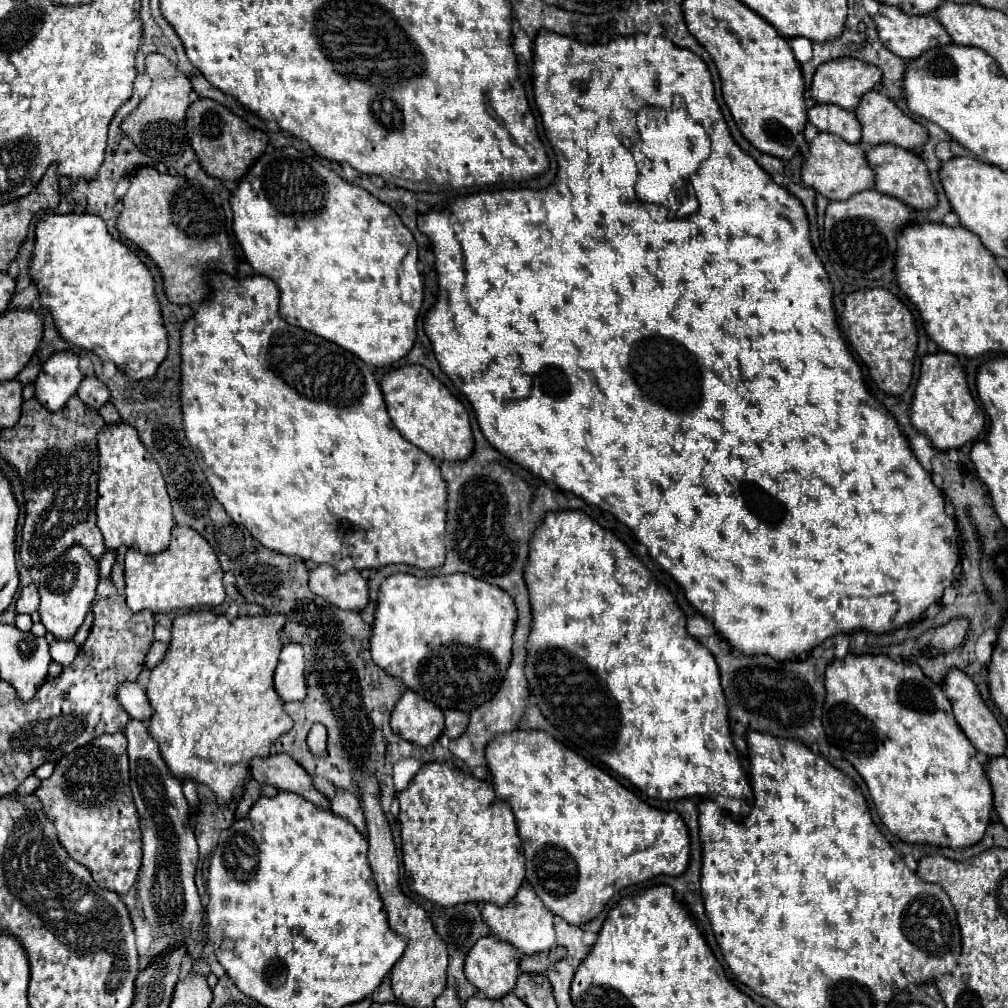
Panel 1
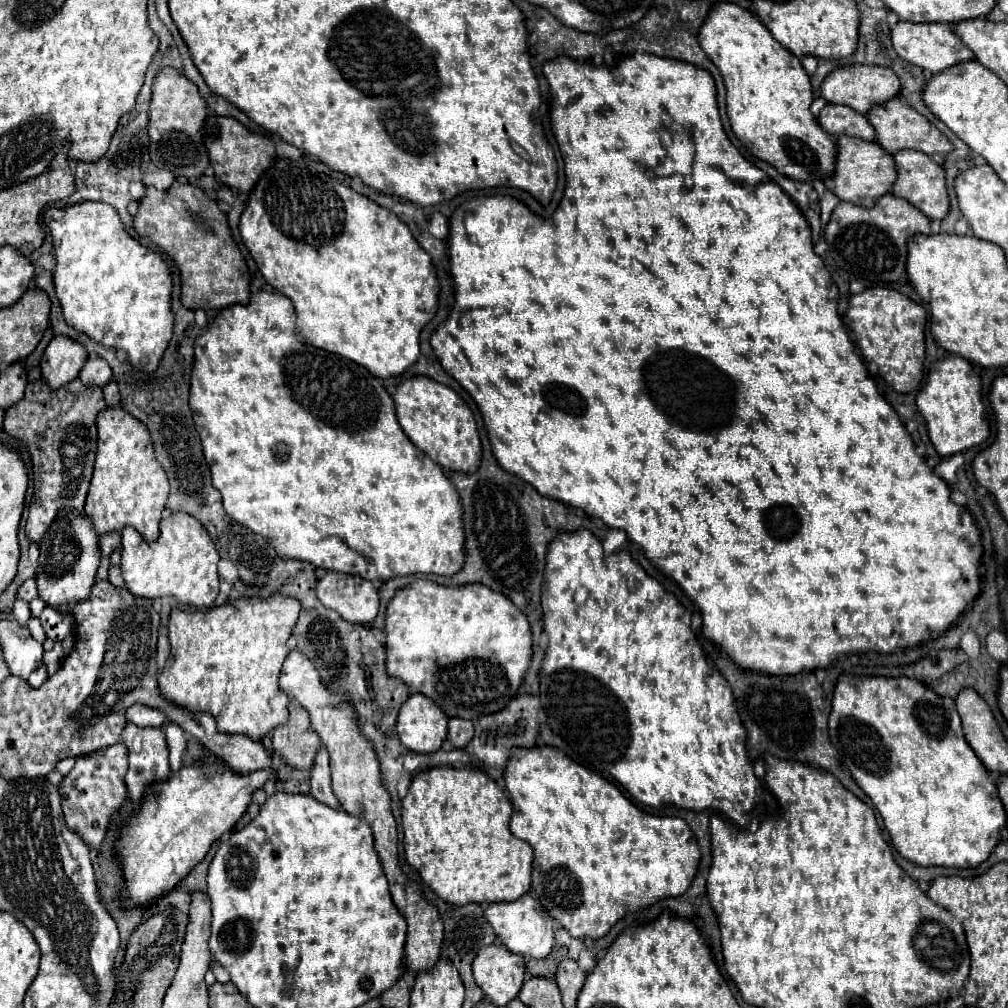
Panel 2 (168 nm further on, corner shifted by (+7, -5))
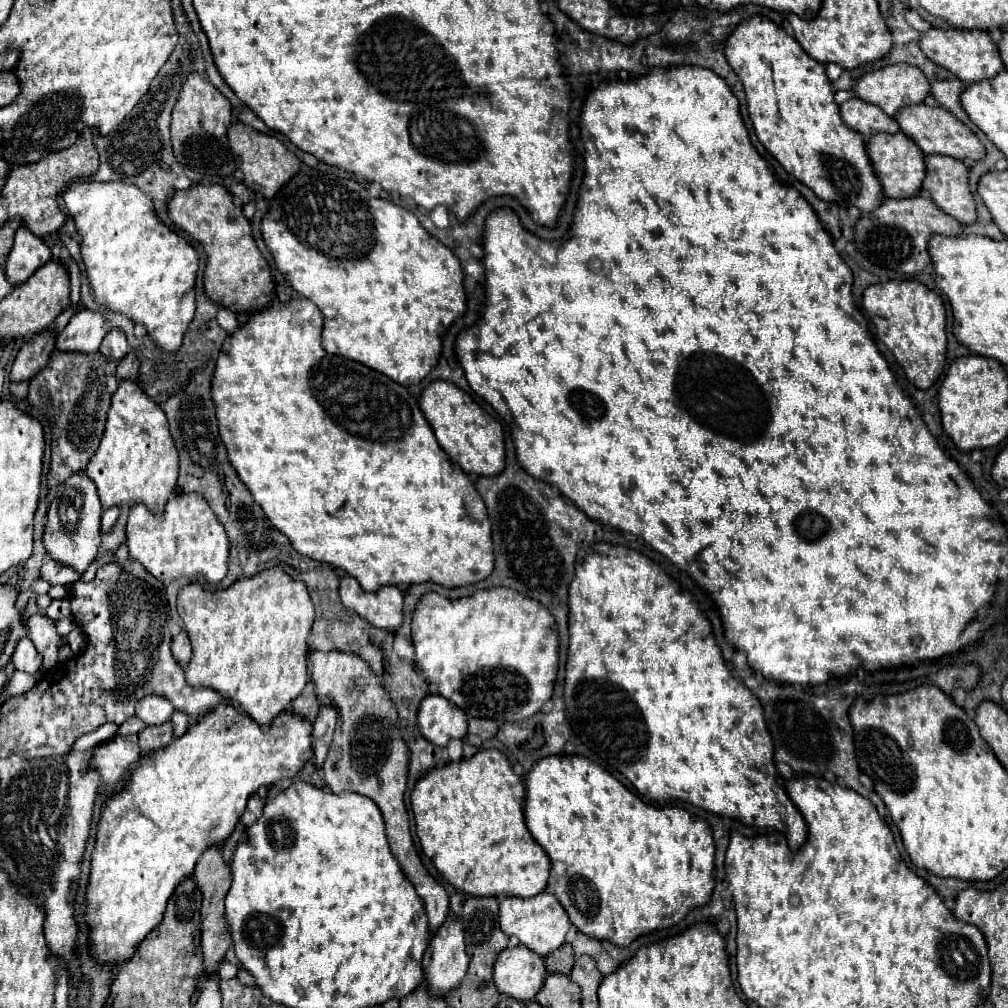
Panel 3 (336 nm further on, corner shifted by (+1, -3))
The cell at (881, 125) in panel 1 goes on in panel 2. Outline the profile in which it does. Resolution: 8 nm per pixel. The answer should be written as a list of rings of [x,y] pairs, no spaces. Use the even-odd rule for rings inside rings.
[[[895,99],[873,105],[867,113],[867,121],[875,129],[875,143],[881,149],[885,149],[887,153],[897,153],[901,149],[917,149],[917,151],[927,153],[927,155],[933,155],[933,153],[945,155],[953,149],[951,143],[923,115],[919,115],[911,107],[905,107],[903,103],[897,103]]]

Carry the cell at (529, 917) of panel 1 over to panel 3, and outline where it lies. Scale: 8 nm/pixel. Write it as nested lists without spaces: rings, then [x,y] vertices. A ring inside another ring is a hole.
[[[543,891],[531,899],[505,897],[499,903],[499,921],[501,921],[501,929],[509,937],[511,935],[517,937],[521,945],[525,945],[527,949],[531,949],[543,957],[555,949],[559,949],[565,943],[565,935],[571,927],[565,909],[561,907],[561,903],[555,899],[555,895],[551,891]]]

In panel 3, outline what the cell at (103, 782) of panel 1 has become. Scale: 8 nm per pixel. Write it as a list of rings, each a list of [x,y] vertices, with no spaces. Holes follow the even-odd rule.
[[[115,735],[107,743],[95,747],[93,767],[99,771],[105,787],[115,787],[121,783],[123,775],[141,757],[137,735]]]

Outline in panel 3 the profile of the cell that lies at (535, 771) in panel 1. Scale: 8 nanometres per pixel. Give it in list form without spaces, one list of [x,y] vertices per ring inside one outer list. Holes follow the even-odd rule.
[[[555,755],[555,757],[539,759],[533,765],[533,769],[527,773],[525,785],[527,785],[525,823],[527,823],[529,831],[531,831],[531,835],[535,837],[535,841],[551,857],[553,869],[551,869],[549,889],[555,893],[555,897],[559,899],[559,903],[565,907],[565,911],[567,911],[571,923],[577,927],[577,931],[581,931],[581,933],[585,933],[585,935],[589,935],[593,939],[599,939],[599,941],[609,941],[609,943],[619,945],[619,947],[629,947],[639,935],[647,935],[651,931],[669,929],[669,927],[677,925],[679,921],[683,921],[689,911],[693,911],[693,909],[703,907],[703,905],[709,903],[713,887],[715,887],[715,877],[713,877],[713,869],[715,869],[715,845],[713,845],[711,827],[709,827],[709,823],[705,819],[695,817],[689,811],[679,809],[679,807],[653,807],[653,805],[641,801],[635,793],[631,793],[625,785],[621,785],[603,767],[599,767],[591,759],[579,757],[579,755],[563,755],[563,757]]]

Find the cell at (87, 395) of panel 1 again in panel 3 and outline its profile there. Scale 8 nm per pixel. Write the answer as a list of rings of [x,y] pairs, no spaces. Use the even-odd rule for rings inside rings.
[[[119,327],[111,329],[111,331],[105,335],[99,351],[101,351],[103,355],[115,357],[115,359],[121,359],[123,355],[127,355],[127,353],[129,353],[129,345],[127,345],[125,333],[123,333]]]

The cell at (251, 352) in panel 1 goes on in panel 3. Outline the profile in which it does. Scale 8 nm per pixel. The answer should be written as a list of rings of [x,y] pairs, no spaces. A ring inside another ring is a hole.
[[[295,297],[287,303],[273,303],[269,309],[251,315],[249,321],[223,343],[223,351],[219,353],[215,377],[213,377],[213,397],[217,405],[219,431],[223,443],[227,445],[229,461],[231,465],[235,465],[235,471],[239,473],[241,481],[247,487],[251,487],[255,501],[259,501],[271,523],[291,539],[295,551],[315,561],[325,561],[331,563],[333,567],[347,571],[367,591],[379,591],[385,585],[399,585],[399,583],[413,585],[413,583],[427,583],[427,581],[453,589],[453,587],[473,585],[489,577],[495,567],[495,555],[493,555],[491,521],[489,521],[487,507],[479,497],[473,479],[459,465],[453,465],[447,453],[439,447],[435,433],[419,407],[415,389],[399,385],[389,377],[385,379],[385,375],[351,359],[329,355],[321,347],[321,331],[323,331],[323,313],[317,309],[317,305],[313,305],[303,297]]]

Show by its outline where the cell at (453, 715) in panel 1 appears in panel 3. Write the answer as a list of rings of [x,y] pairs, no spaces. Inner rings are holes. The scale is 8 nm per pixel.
[[[473,717],[469,719],[469,733],[465,737],[467,743],[479,747],[483,741],[495,737],[495,733],[499,731],[499,721],[491,721],[491,719],[479,719],[479,717]]]

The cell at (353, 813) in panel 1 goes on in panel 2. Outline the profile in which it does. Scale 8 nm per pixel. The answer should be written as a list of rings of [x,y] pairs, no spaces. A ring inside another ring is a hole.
[[[325,747],[319,749],[317,753],[317,759],[315,759],[315,765],[313,765],[313,771],[311,771],[311,795],[329,805],[329,807],[335,807],[335,809],[341,809],[341,803],[337,799],[337,795],[333,793],[333,787],[331,787],[331,773],[329,773],[329,755],[325,751]]]

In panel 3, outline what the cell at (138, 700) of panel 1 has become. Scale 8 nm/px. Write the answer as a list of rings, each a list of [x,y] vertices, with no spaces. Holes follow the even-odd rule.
[[[149,695],[143,697],[139,701],[139,705],[135,707],[135,715],[141,717],[147,725],[161,725],[163,721],[167,721],[173,715],[173,705],[171,701],[167,701],[165,697],[159,695]]]

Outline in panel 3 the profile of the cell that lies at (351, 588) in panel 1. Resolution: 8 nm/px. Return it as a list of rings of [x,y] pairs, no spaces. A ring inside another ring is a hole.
[[[343,577],[339,587],[343,605],[355,609],[371,625],[387,631],[395,631],[403,625],[403,591],[399,587],[383,587],[375,593],[367,593],[355,577]]]

